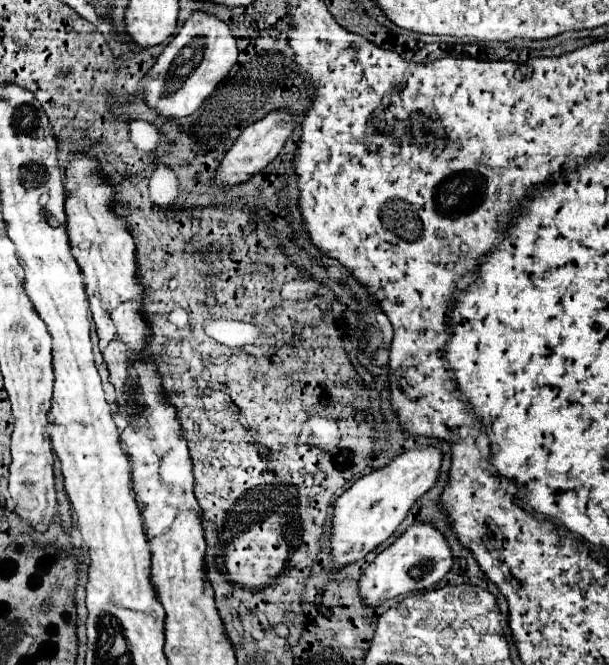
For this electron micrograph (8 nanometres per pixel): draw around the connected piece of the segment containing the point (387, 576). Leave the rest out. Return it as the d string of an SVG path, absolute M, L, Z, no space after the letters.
M417 523L411 525L401 537L395 539L393 545L389 545L385 551L381 551L375 557L375 561L363 571L357 593L363 605L377 607L387 599L433 587L449 573L451 565L453 565L453 557L445 537L431 523Z

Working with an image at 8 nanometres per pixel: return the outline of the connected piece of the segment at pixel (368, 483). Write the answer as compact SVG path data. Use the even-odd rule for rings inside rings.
M417 447L395 457L387 467L363 475L337 497L331 517L331 559L335 569L349 567L361 561L369 551L387 541L401 521L407 517L411 505L429 491L439 475L441 451L437 447Z

